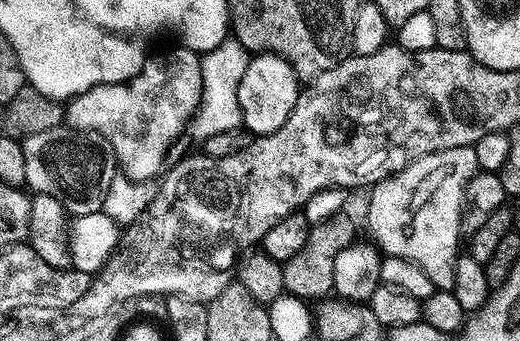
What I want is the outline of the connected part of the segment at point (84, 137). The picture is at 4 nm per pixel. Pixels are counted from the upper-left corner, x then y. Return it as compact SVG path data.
M60 126L42 134L24 136L21 143L25 150L26 187L32 193L57 198L72 217L103 211L109 190L117 179L115 152L104 136Z

